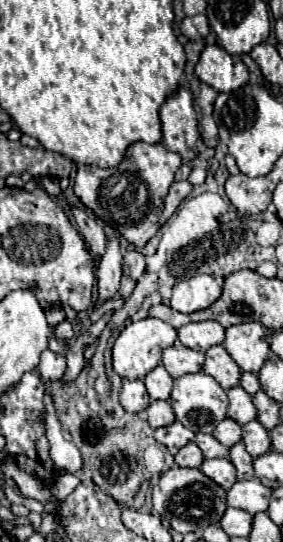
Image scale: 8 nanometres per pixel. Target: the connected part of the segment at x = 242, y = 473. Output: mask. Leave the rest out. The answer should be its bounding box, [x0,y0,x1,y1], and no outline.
[229,442,255,480]

